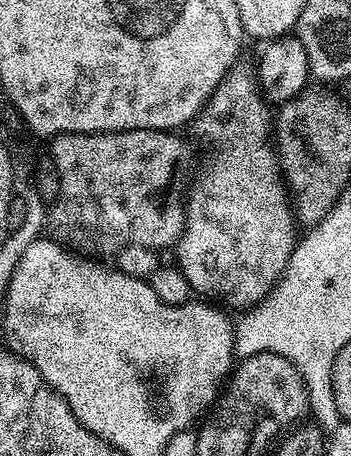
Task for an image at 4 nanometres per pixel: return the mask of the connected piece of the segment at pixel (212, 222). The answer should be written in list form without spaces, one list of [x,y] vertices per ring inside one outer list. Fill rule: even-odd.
[[[244,62],[234,64],[232,70],[223,78],[223,82],[219,82],[219,86],[211,94],[211,98],[201,107],[200,114],[191,121],[192,128],[194,134],[203,143],[209,144],[209,165],[202,170],[201,177],[199,177],[199,172],[191,191],[188,193],[187,203],[183,208],[185,228],[182,230],[181,236],[175,245],[175,253],[177,252],[177,260],[175,260],[176,267],[181,269],[183,278],[187,278],[187,282],[193,287],[194,293],[201,295],[202,292],[205,295],[202,297],[212,298],[214,301],[222,300],[222,302],[217,302],[224,305],[226,309],[237,308],[236,310],[244,310],[253,308],[277,285],[277,279],[283,274],[283,270],[293,253],[293,247],[297,245],[299,239],[299,228],[295,223],[295,217],[291,207],[291,197],[288,188],[285,186],[285,177],[281,175],[281,165],[277,163],[275,144],[271,139],[271,108],[261,96],[261,87],[257,84],[256,71],[250,65],[248,68]]]

